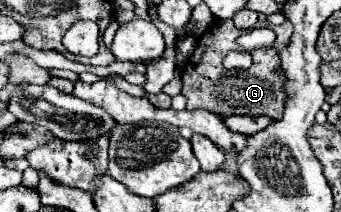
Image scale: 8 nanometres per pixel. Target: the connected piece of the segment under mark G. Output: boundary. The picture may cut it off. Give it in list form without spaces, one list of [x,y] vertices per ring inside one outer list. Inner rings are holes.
[[[214,20],[212,26],[204,32],[204,36],[198,38],[198,46],[188,58],[184,70],[182,70],[182,96],[186,98],[186,108],[188,110],[208,110],[216,114],[248,114],[248,116],[268,116],[272,120],[280,120],[284,112],[284,102],[286,102],[286,92],[284,92],[284,72],[280,68],[278,54],[282,48],[288,46],[290,34],[292,34],[292,24],[288,20],[280,26],[268,24],[270,30],[276,34],[276,42],[272,48],[262,48],[262,50],[252,50],[252,66],[248,70],[226,70],[222,60],[224,54],[230,50],[238,50],[236,38],[242,34],[234,26],[232,20]]]

